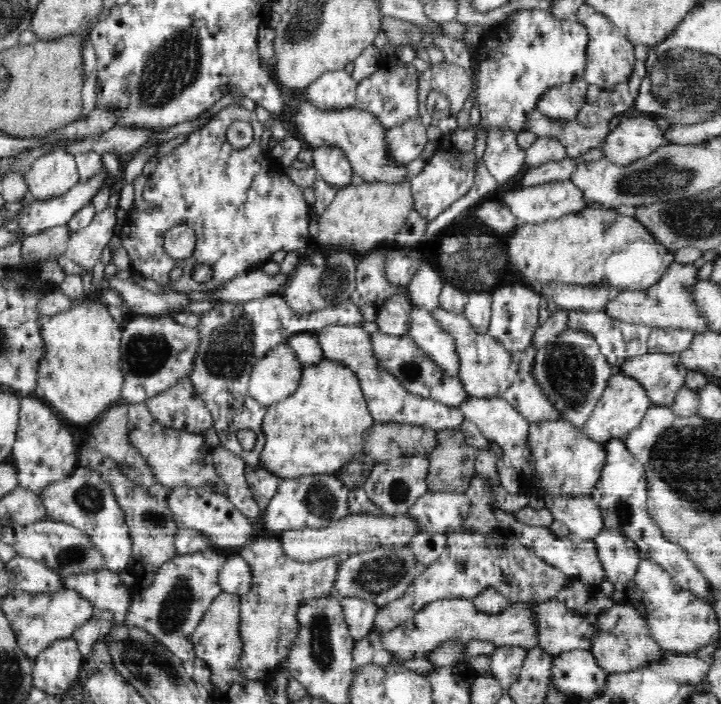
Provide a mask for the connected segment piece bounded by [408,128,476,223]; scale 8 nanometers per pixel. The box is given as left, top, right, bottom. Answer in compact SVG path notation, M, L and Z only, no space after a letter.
M458 130L448 136L448 142L442 144L444 150L436 152L425 164L423 171L408 178L412 183L412 193L415 205L413 210L419 212L427 222L436 220L438 214L442 214L446 208L452 206L456 200L462 198L474 184L476 176L476 158L474 158L474 132L470 130Z

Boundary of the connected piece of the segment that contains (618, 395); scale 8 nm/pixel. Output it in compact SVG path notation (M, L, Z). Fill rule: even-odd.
M617 371L612 374L607 382L607 388L603 391L601 401L597 404L597 409L590 417L589 422L585 425L584 432L588 438L594 442L604 442L606 439L618 438L625 439L630 430L639 426L646 412L653 406L650 402L649 395L646 395L646 388L638 383L633 376L624 375Z

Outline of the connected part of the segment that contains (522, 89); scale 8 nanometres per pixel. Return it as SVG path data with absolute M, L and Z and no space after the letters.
M538 8L520 10L504 28L496 28L492 38L486 32L474 55L479 68L476 100L482 113L482 130L486 126L516 133L527 130L527 116L550 88L582 78L588 42L584 23L575 18L554 18Z

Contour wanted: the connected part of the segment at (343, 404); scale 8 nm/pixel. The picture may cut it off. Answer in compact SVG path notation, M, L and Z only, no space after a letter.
M323 359L312 366L304 366L298 389L288 398L267 408L265 421L262 422L265 442L261 448L261 465L280 480L336 474L344 464L354 461L358 452L364 452L366 433L373 425L373 416L370 415L357 375L340 363Z

